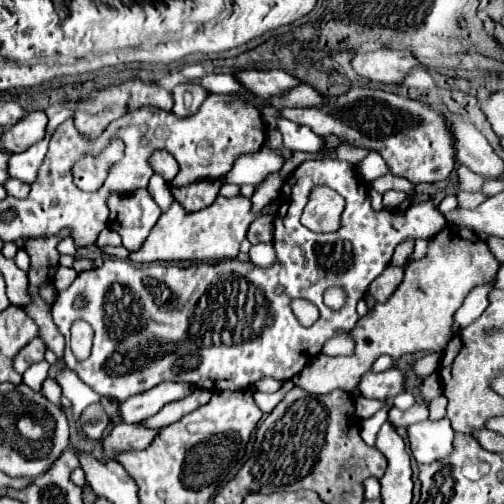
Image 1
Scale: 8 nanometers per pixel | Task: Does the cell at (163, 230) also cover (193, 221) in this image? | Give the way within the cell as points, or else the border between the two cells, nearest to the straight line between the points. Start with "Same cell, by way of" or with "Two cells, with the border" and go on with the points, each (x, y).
Same cell, by way of (178, 229)

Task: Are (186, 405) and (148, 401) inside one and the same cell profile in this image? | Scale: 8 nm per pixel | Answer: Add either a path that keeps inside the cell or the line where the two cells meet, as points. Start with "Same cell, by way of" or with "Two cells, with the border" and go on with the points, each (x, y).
Two cells, with the border (140, 423), (144, 420), (147, 420), (147, 418), (151, 418), (152, 416), (158, 414), (158, 412), (165, 405), (189, 396), (192, 393), (193, 388)

